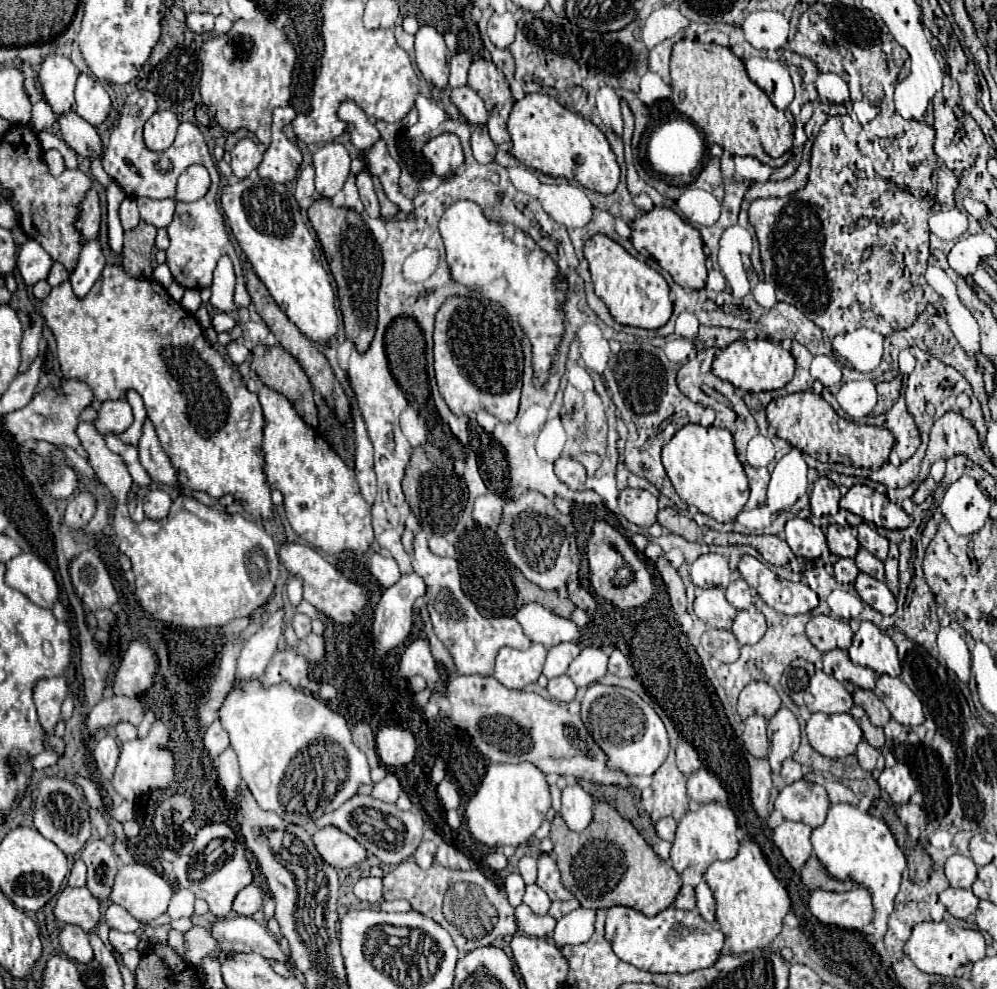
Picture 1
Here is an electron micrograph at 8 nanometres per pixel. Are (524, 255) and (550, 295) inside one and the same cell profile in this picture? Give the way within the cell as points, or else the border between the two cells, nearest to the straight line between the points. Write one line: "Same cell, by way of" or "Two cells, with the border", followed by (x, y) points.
Same cell, by way of (528, 283)

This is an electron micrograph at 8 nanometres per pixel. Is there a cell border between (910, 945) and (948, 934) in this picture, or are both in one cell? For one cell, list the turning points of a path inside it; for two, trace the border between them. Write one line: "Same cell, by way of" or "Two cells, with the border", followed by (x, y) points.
Same cell, by way of (917, 941)

